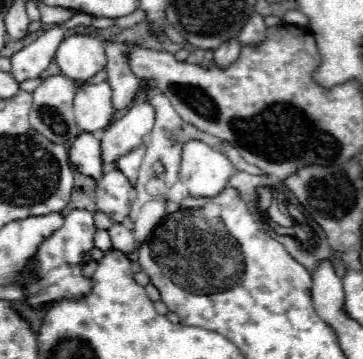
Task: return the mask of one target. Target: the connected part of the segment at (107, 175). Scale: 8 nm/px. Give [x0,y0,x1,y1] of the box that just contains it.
[96,168,132,222]

